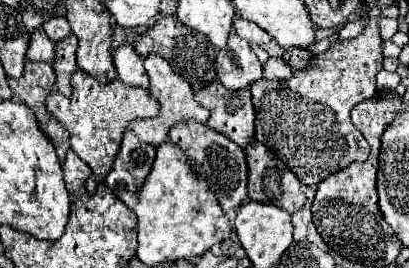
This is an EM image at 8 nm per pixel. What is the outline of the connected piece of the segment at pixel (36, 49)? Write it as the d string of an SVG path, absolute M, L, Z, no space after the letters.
M38 28L34 34L30 34L30 52L26 56L28 56L28 60L42 60L42 62L50 62L50 64L54 62L56 46L46 36L46 32L42 32L42 28Z

